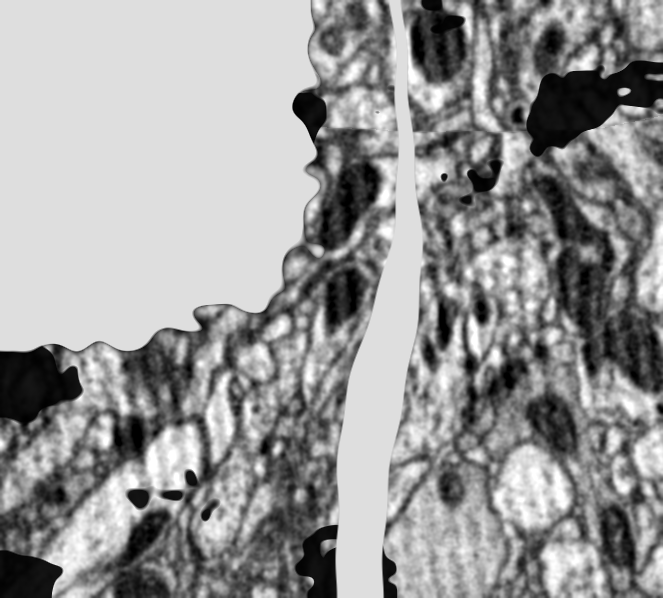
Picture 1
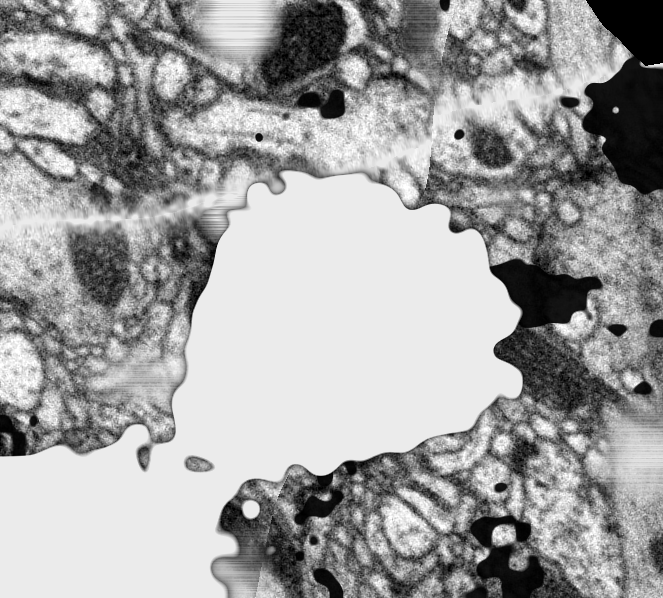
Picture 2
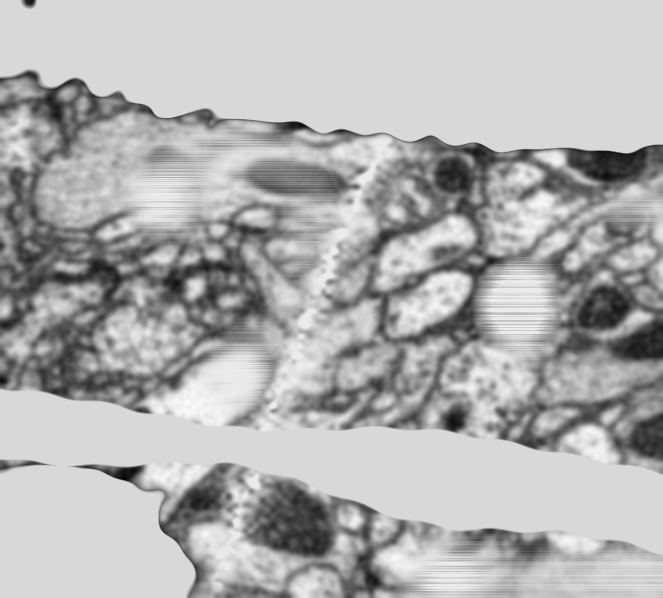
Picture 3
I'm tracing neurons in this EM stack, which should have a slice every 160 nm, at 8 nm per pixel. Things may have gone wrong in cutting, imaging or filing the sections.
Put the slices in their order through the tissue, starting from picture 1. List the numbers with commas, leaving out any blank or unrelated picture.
1, 3, 2

